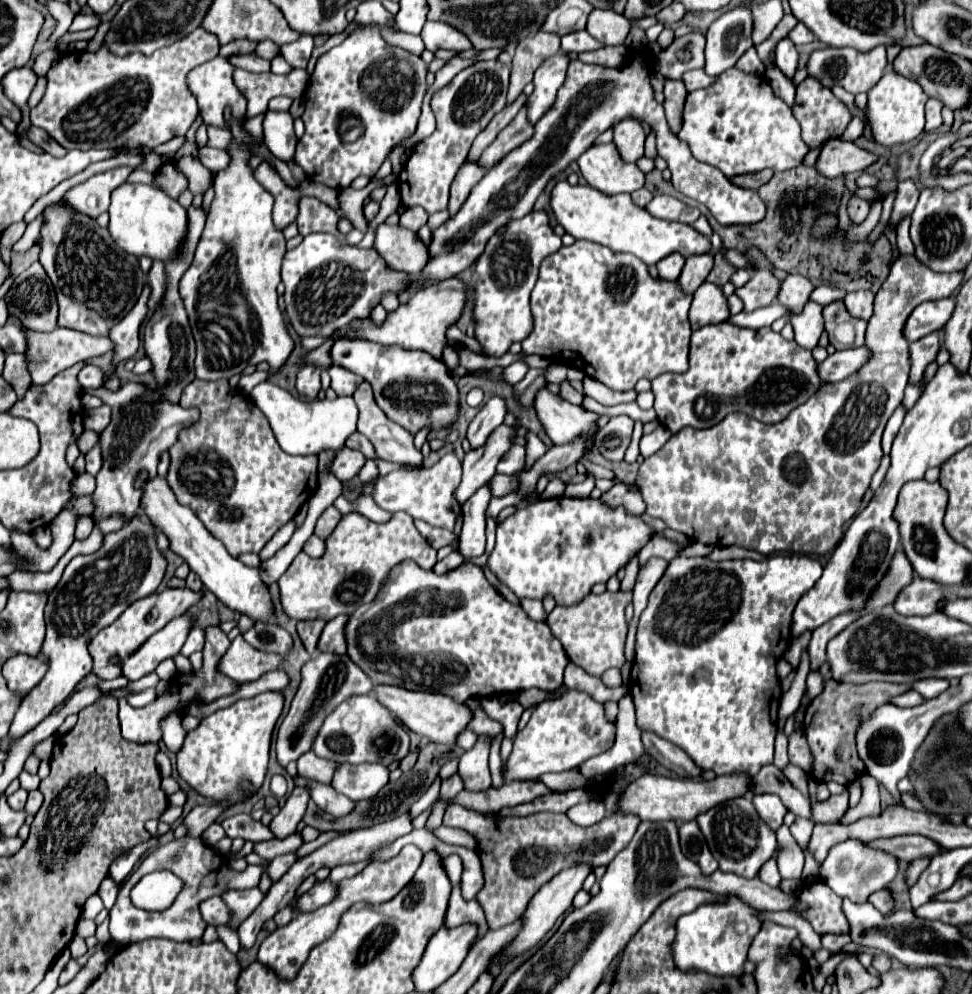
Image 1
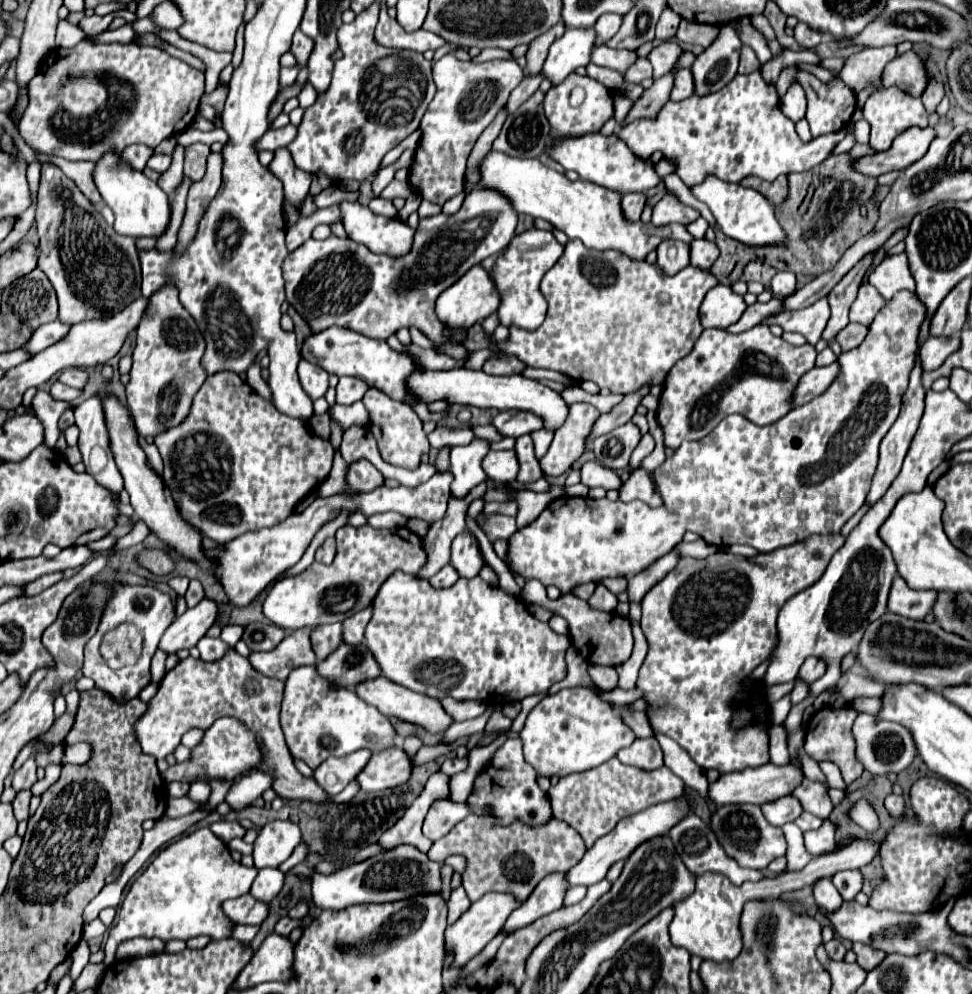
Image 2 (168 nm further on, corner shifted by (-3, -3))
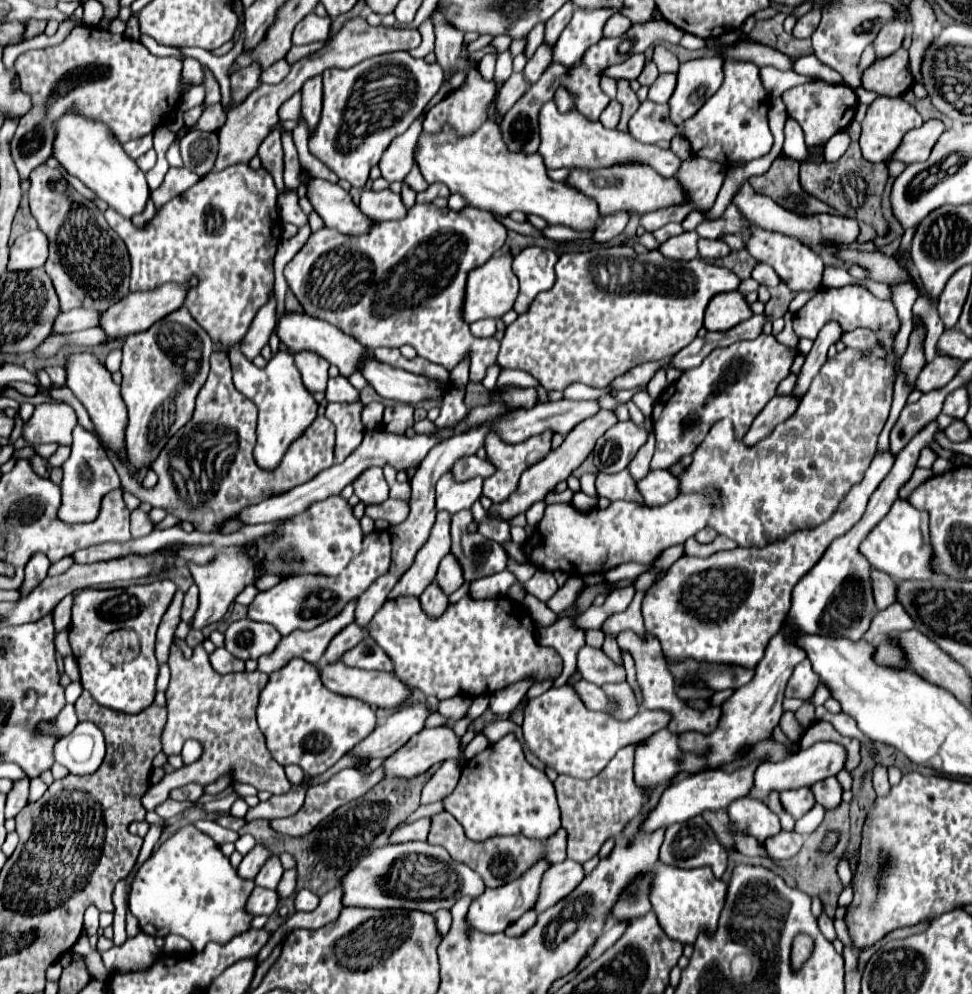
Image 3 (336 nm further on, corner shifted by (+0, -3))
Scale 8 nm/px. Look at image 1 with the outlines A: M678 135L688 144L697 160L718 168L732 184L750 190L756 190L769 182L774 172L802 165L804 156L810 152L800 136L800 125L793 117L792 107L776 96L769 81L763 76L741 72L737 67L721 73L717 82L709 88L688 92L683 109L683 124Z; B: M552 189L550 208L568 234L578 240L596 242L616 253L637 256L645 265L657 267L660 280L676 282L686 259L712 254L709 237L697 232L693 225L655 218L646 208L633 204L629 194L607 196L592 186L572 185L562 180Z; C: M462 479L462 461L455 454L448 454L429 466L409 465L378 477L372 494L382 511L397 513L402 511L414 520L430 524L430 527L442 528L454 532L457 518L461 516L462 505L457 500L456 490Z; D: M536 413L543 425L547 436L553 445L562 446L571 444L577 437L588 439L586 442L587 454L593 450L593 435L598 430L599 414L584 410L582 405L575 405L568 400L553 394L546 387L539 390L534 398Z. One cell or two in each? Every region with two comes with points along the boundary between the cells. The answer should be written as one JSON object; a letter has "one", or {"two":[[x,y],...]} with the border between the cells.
{"A":{"two":[[773,172],[766,168],[749,173],[740,173],[730,179]]},"B":{"two":[[685,259],[675,252],[661,259],[656,265]]},"C":"one","D":"one"}

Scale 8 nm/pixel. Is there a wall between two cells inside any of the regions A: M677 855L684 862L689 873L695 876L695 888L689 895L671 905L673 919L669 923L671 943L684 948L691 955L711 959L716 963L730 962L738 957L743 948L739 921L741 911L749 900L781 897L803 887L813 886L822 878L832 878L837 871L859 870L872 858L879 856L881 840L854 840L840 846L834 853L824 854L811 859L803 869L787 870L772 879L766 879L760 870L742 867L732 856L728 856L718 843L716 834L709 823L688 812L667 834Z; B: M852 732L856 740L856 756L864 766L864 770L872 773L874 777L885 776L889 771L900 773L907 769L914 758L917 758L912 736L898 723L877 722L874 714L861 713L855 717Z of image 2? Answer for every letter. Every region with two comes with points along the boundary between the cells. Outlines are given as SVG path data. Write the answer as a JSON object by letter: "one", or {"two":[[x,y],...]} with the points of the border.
{"A":{"two":[[694,875],[707,870],[716,871],[737,885],[765,878]]},"B":"one"}

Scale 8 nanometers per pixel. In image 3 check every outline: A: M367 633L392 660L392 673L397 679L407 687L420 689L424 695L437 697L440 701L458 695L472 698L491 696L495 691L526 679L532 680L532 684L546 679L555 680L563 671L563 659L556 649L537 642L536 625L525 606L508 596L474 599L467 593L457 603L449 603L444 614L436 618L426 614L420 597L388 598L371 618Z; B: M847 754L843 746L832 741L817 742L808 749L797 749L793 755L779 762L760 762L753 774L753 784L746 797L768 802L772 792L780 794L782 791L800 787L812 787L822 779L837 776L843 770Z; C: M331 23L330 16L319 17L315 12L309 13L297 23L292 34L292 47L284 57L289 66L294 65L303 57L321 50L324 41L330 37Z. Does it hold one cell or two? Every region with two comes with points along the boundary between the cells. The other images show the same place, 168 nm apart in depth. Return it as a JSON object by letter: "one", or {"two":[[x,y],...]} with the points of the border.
{"A":"one","B":"one","C":{"two":[[323,42],[319,40],[317,42],[292,46]]}}

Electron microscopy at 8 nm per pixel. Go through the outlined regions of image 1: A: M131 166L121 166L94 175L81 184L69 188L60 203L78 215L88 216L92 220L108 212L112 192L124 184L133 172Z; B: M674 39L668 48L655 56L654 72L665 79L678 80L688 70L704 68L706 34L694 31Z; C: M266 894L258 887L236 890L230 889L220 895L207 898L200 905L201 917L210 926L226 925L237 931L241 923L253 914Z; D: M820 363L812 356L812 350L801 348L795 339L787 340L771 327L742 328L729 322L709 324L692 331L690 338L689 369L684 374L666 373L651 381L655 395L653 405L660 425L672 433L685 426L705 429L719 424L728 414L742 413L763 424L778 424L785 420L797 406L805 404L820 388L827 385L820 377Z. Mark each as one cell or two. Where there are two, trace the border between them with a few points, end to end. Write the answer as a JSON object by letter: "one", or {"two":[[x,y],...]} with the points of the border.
{"A":"one","B":"one","C":{"two":[[220,895],[219,897],[228,909],[229,919],[226,925]]},"D":"one"}

